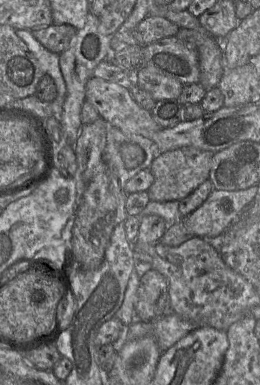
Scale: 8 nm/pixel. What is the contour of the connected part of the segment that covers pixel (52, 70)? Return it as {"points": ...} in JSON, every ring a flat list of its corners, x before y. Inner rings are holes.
{"points":[[19,29,16,30,16,34,26,43,29,50,33,53,43,73,53,79,57,88,57,97,51,103,53,105,54,117,59,120,66,96,66,84,59,66,59,54,53,53,43,47,34,38,32,31]]}

